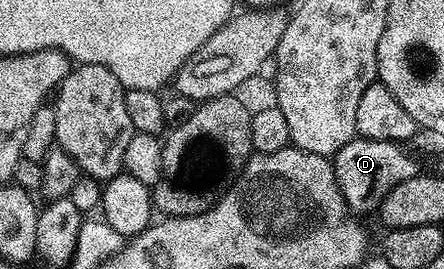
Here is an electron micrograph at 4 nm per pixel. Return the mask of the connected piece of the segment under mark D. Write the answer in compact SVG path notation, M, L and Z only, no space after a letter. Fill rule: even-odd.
M351 139L332 159L334 177L340 186L342 197L346 201L349 212L375 212L380 202L402 181L410 181L410 177L418 174L416 159L408 152L407 146L390 141L374 141L373 139Z

